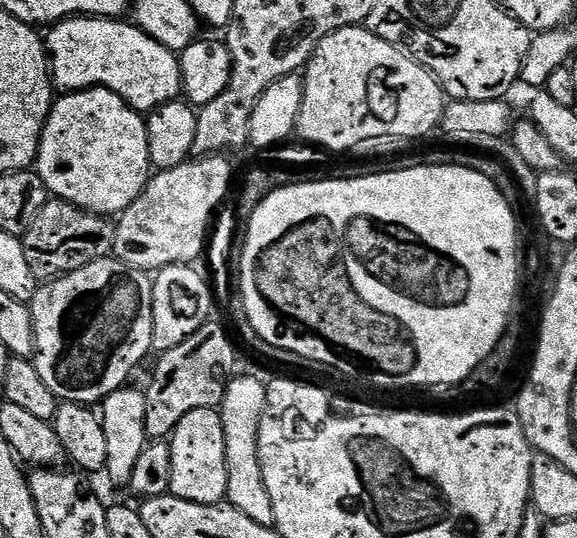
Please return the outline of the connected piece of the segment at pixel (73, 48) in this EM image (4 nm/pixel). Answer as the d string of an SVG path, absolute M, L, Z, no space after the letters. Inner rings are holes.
M72 17L54 24L45 35L54 86L63 93L106 87L140 113L178 100L183 90L178 54L153 41L134 22L119 22L115 17Z

